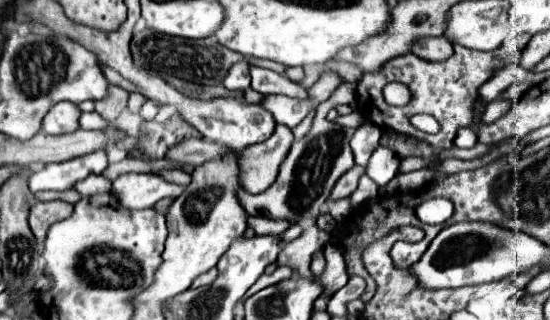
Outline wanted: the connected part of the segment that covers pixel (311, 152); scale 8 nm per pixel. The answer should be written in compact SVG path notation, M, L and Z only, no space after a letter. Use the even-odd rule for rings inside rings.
M328 100L322 102L316 108L316 116L314 116L310 132L302 140L296 140L292 144L292 148L290 148L284 164L280 166L276 182L266 192L262 192L262 194L248 194L244 190L238 190L238 200L240 200L242 208L248 214L252 214L252 216L266 216L266 218L272 218L272 220L304 220L304 218L312 218L314 220L314 218L318 218L320 206L328 200L330 190L334 188L336 180L354 166L352 148L350 148L350 138L354 134L354 128L342 128L342 126L338 126L334 122L328 122L326 120L326 112L330 108L332 108L332 104Z

